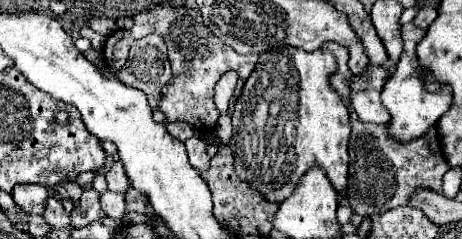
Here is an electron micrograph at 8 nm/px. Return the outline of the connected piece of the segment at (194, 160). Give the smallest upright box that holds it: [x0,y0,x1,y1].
[184,136,210,172]

